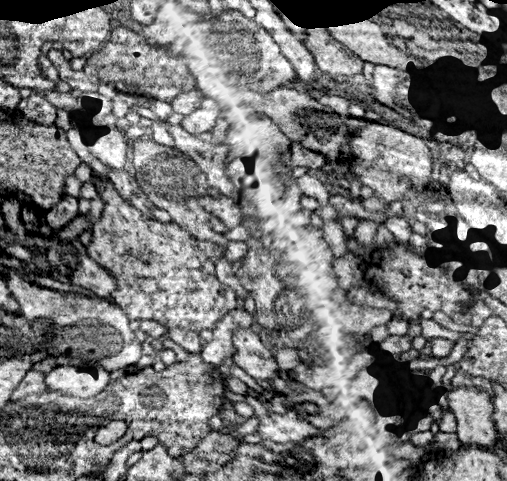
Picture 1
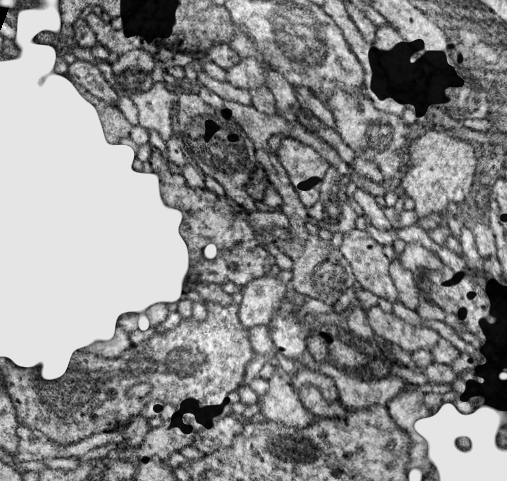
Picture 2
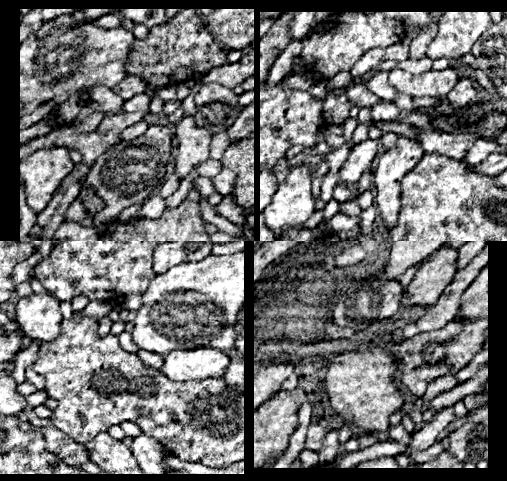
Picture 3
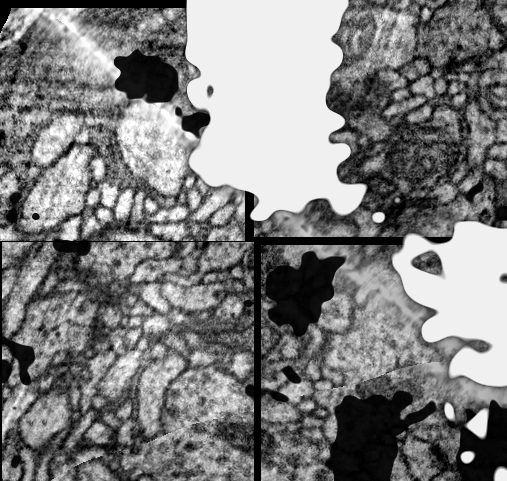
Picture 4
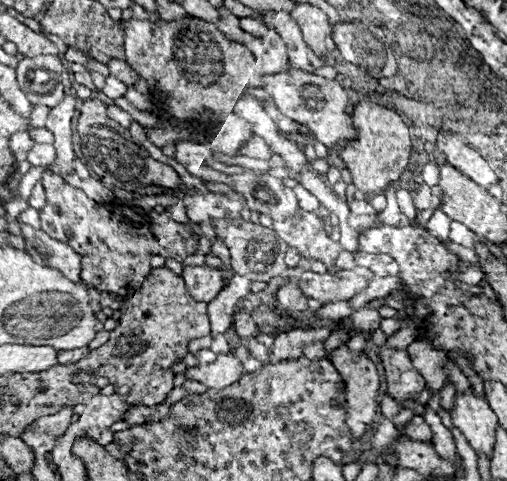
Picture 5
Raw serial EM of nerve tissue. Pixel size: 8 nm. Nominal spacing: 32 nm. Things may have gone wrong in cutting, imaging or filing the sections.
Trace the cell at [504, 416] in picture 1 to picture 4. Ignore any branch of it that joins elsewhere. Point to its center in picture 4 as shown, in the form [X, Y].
[23, 396]

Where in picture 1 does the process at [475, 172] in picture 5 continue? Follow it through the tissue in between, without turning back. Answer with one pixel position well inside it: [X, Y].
[499, 166]

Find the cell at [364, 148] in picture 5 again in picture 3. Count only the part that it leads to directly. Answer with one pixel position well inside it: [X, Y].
[360, 386]

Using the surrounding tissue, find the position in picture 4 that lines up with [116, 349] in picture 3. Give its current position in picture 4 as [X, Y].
[412, 343]

